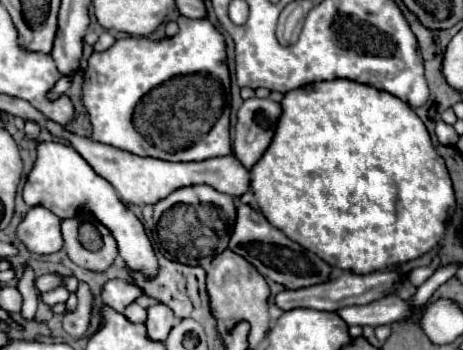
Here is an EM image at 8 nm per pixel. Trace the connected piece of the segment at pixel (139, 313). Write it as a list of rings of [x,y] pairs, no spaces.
[[[130,303],[126,309],[124,309],[124,317],[132,323],[142,323],[146,319],[146,309],[142,309],[138,303]]]

